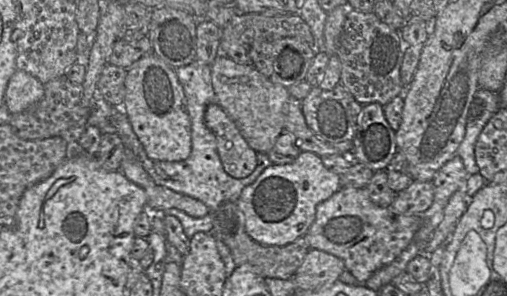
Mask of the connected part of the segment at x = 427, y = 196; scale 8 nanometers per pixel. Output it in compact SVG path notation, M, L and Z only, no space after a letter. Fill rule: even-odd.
M413 181L406 189L397 193L394 201L387 208L394 214L422 214L431 206L433 199L432 181Z

